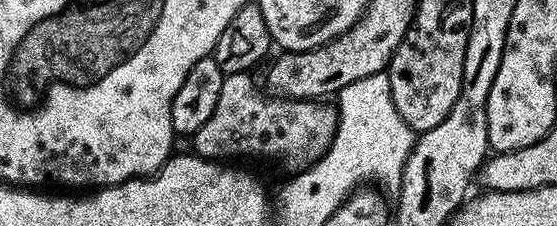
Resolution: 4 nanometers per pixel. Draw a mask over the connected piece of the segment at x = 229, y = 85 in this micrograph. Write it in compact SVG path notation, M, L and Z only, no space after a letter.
M251 72L224 75L213 118L209 118L209 122L205 122L205 126L201 126L201 130L194 134L194 155L216 162L280 160L295 168L291 170L310 168L335 140L335 132L339 129L336 105L319 98L292 99L266 91L263 93L255 85L253 77Z

